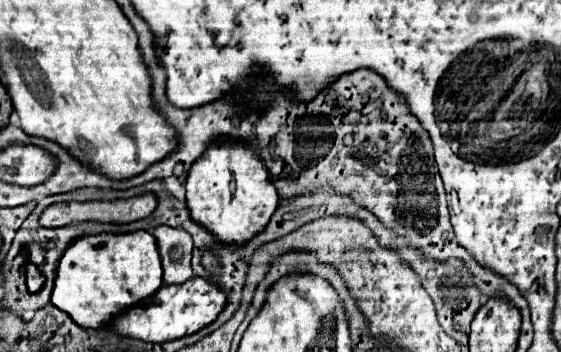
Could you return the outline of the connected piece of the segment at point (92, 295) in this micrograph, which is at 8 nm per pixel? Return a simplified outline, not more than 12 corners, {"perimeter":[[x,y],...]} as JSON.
{"perimeter":[[145,231],[87,235],[59,261],[51,303],[83,329],[163,285]]}

